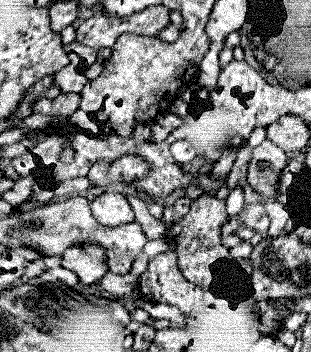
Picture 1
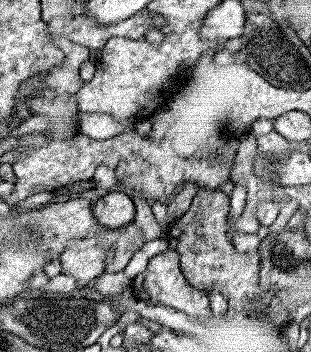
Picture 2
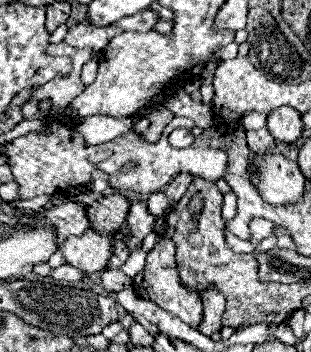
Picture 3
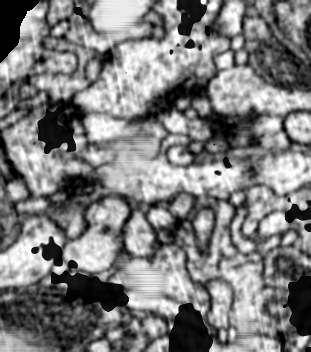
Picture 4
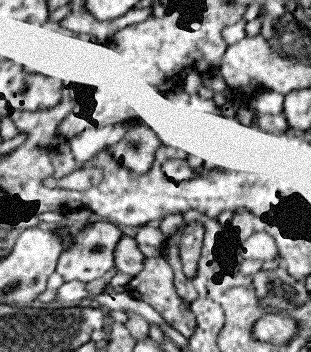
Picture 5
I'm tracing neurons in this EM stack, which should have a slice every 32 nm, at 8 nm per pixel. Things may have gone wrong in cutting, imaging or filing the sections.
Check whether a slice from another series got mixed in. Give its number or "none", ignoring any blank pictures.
none

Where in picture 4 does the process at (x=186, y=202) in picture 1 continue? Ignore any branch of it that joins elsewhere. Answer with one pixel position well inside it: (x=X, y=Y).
(x=180, y=207)

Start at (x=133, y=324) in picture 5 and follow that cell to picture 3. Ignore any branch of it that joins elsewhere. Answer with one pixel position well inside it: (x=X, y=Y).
(x=140, y=335)

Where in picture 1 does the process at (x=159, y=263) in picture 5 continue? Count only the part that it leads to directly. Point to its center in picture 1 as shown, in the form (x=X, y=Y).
(x=163, y=281)

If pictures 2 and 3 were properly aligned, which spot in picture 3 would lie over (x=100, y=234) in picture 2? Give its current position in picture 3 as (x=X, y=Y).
(x=97, y=233)

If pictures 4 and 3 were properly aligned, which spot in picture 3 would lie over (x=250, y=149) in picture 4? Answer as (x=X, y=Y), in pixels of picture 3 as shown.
(x=237, y=140)

